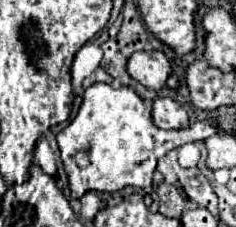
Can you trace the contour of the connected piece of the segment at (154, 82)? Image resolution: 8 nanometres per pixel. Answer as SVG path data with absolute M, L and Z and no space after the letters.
M136 52L128 60L128 74L146 88L160 90L172 76L172 64L164 52Z

